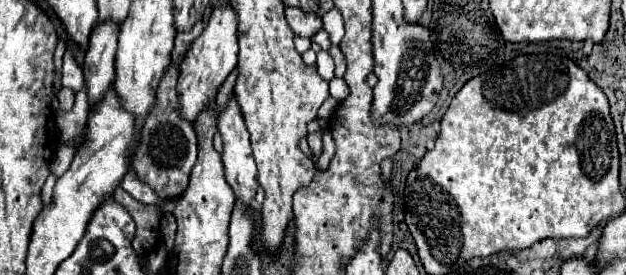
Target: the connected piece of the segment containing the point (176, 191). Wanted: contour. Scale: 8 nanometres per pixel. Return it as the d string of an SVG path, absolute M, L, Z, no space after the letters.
M171 65L159 83L155 109L143 125L141 141L133 159L133 169L137 171L139 181L155 189L159 199L179 197L187 187L189 173L197 161L197 137L195 137L193 125L179 115L179 99L175 93L177 77L179 77L179 69Z

